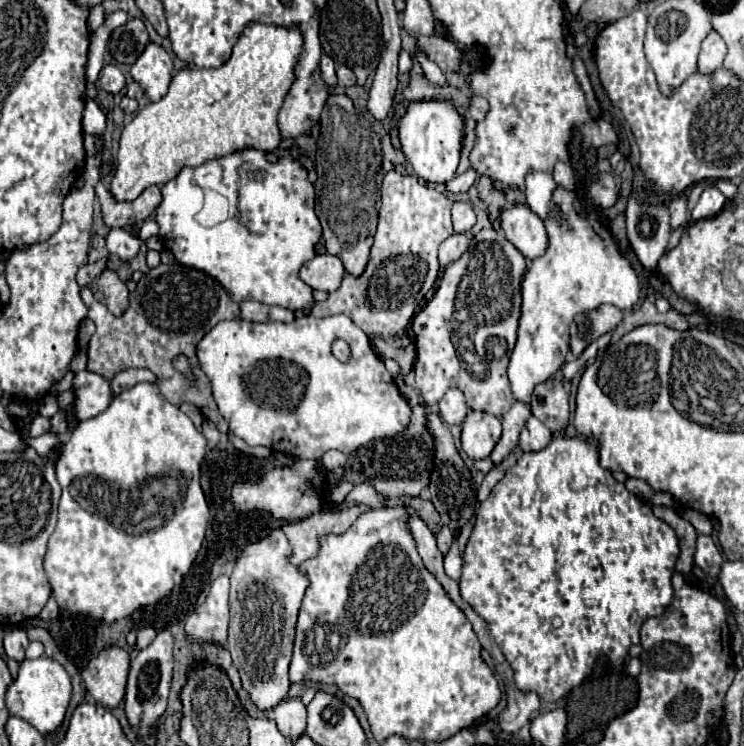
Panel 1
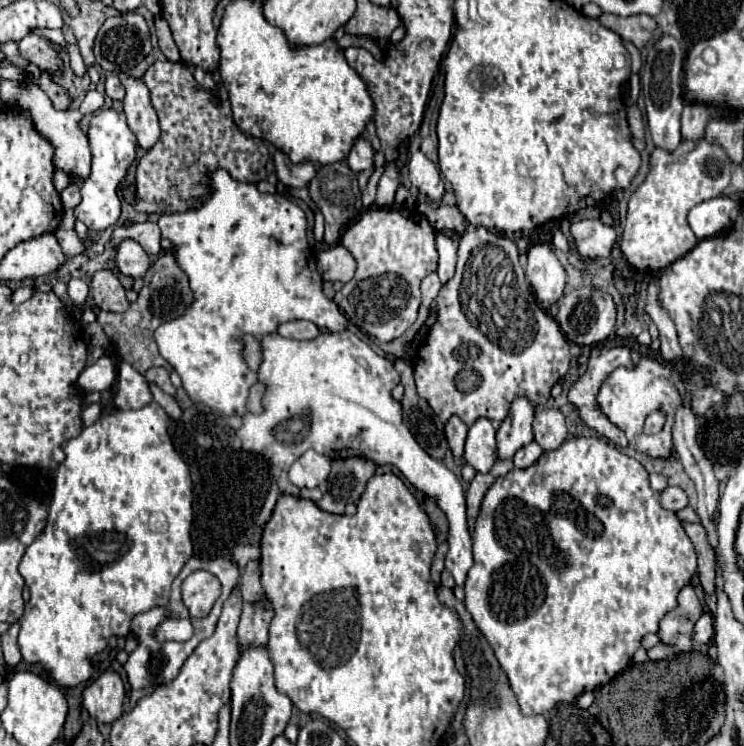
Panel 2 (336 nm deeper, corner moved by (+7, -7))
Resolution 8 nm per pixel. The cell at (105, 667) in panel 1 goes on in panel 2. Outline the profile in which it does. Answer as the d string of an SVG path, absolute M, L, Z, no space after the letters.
M107 670L85 688L83 708L87 708L99 724L111 724L123 714L123 698L125 688L119 674Z

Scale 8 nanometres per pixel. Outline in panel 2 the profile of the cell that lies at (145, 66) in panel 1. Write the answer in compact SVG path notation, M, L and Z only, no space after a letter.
M121 72L119 78L121 82L125 82L125 90L127 90L127 96L123 100L127 126L135 134L137 144L143 150L149 150L159 138L159 122L157 122L157 112L153 110L149 100L149 88L141 80L129 78Z

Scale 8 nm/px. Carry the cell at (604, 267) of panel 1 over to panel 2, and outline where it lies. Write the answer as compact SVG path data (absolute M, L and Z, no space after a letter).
M515 398L509 416L497 430L497 456L511 460L519 448L533 442L533 404L527 398Z

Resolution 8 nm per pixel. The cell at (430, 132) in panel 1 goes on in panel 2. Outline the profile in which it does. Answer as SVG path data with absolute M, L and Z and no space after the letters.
M421 152L413 154L409 160L409 180L413 186L417 186L429 200L441 202L445 188L439 176L439 168L427 160Z

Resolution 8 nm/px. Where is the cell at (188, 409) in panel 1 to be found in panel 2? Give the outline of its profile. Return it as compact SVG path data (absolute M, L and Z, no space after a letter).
M151 384L151 392L153 392L153 398L155 398L155 402L173 418L173 420L177 420L179 416L181 416L181 410L179 410L179 406L177 406L177 402L173 400L173 398L169 398L157 384Z

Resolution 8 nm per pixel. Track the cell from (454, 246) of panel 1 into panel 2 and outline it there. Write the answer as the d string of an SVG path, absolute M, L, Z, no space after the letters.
M433 272L433 274L429 274L423 282L421 282L421 304L425 306L425 308L431 308L431 304L433 304L433 300L437 298L437 294L439 294L439 290L441 290L441 282L439 282L439 278L437 278L437 274Z

